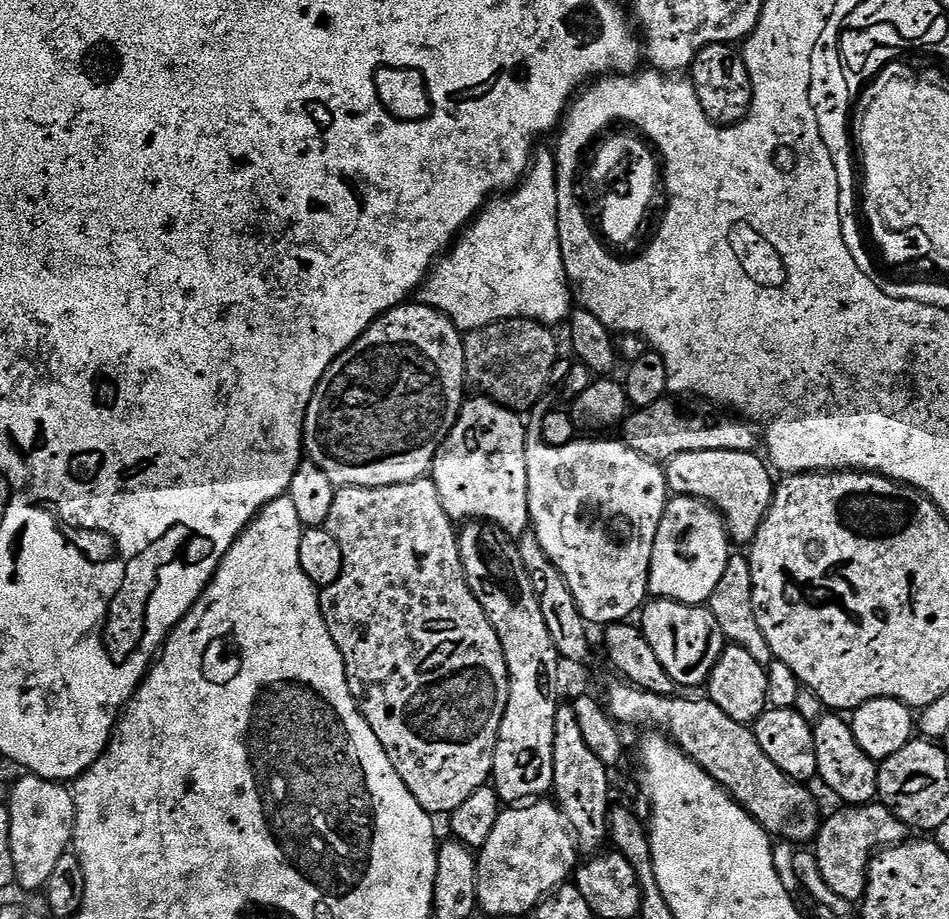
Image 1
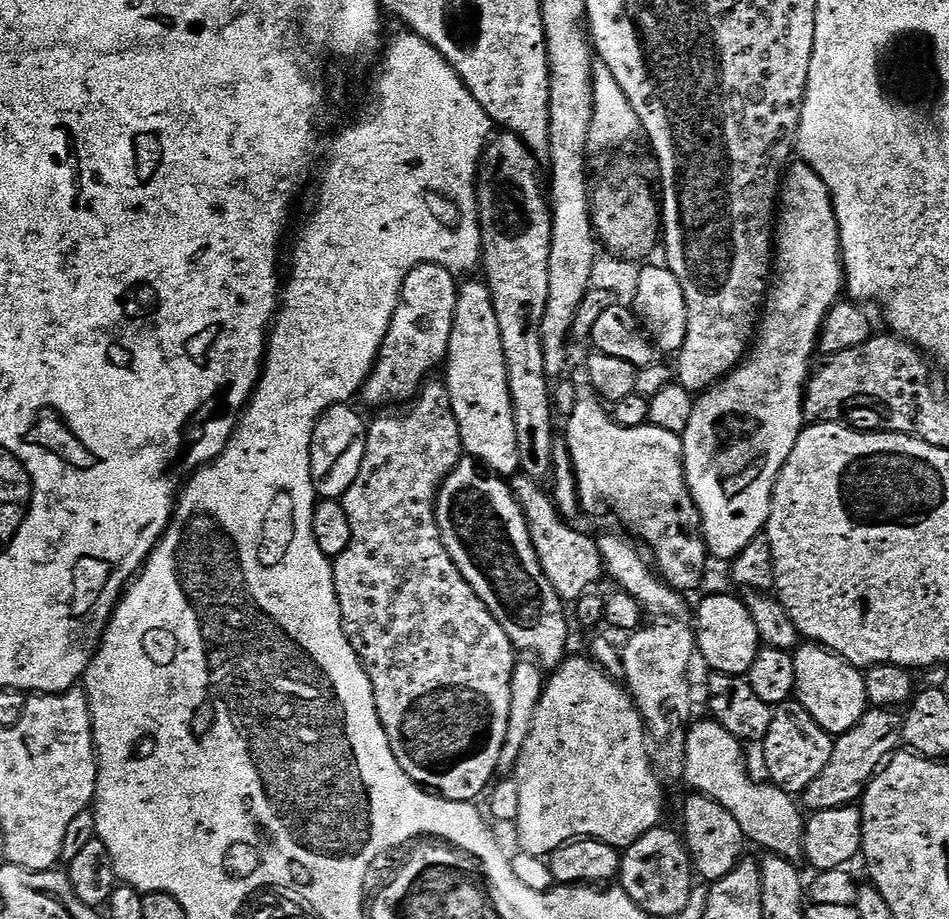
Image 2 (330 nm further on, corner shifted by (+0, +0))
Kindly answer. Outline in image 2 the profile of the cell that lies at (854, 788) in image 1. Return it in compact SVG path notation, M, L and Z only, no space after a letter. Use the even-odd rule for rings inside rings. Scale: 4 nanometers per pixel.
M811 642L797 647L794 652L794 694L800 699L808 716L832 738L846 734L869 711L870 705L865 688L865 673L828 649Z

